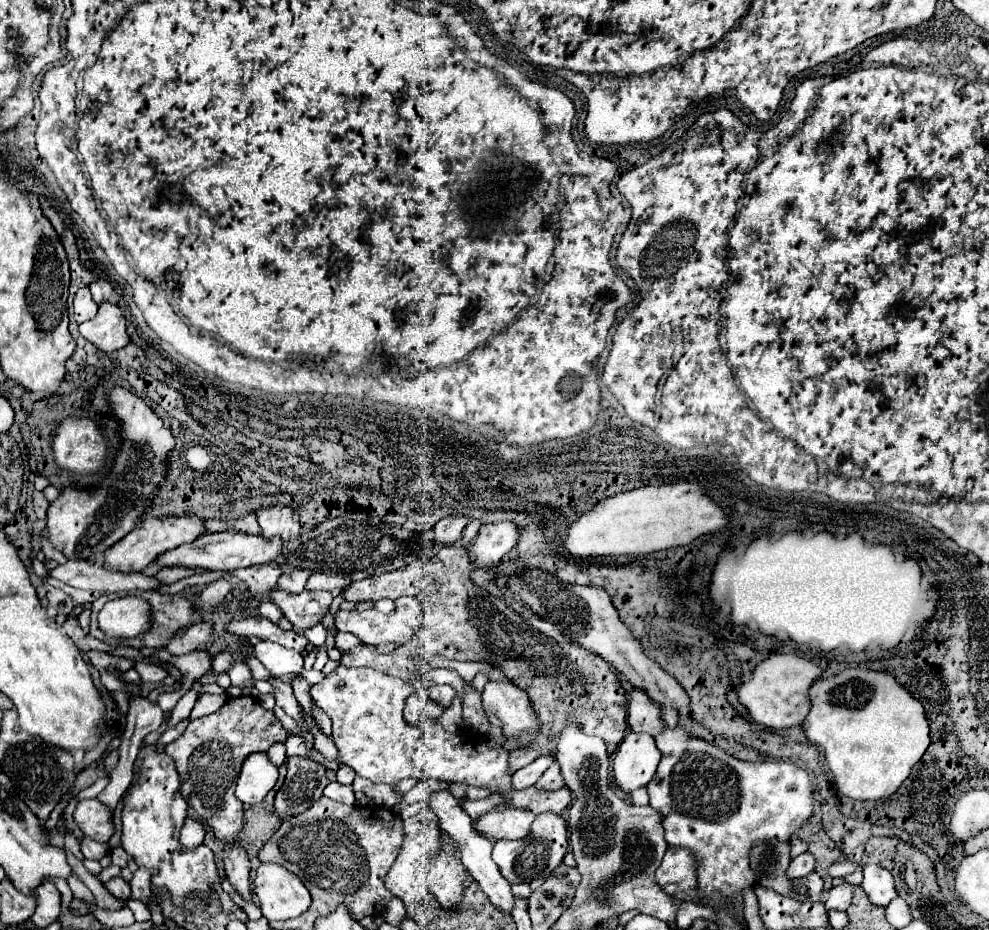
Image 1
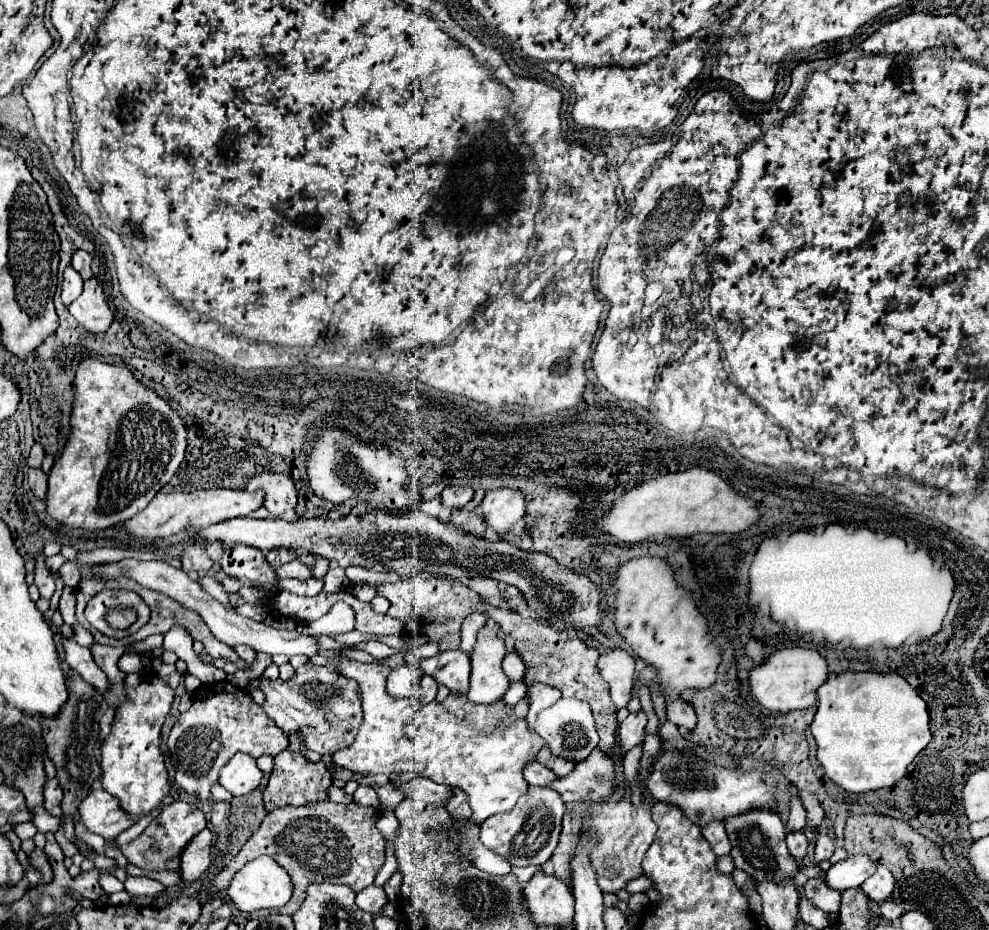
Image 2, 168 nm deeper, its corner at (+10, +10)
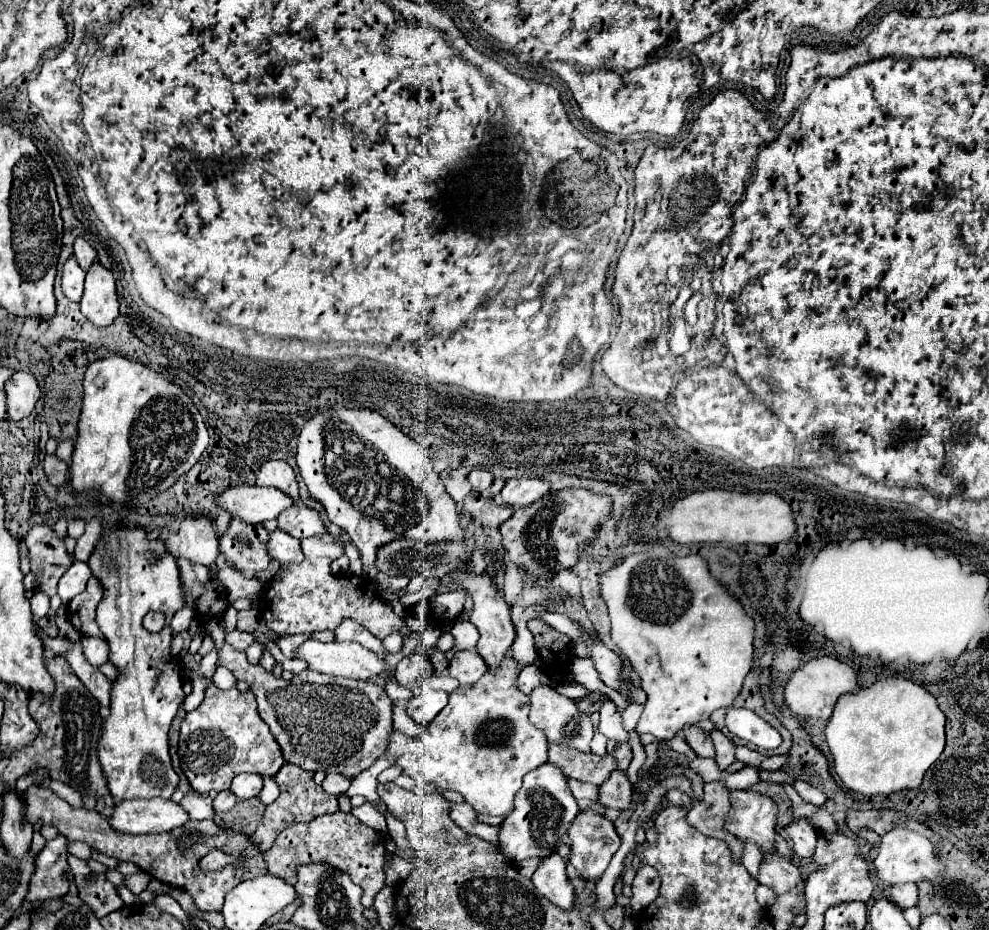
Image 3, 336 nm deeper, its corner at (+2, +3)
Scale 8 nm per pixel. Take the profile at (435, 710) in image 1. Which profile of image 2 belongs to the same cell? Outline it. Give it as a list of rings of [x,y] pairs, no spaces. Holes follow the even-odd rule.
[[[405,662],[391,668],[387,676],[387,692],[393,698],[417,698],[419,696],[419,678],[423,670],[415,662]]]

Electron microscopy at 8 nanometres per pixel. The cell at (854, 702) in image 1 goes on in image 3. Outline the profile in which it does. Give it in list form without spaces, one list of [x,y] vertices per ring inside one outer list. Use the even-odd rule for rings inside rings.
[[[881,679],[871,687],[845,693],[837,699],[835,711],[825,727],[833,767],[843,785],[861,795],[889,795],[903,789],[917,789],[925,771],[937,761],[945,747],[945,715],[921,685],[909,679]]]

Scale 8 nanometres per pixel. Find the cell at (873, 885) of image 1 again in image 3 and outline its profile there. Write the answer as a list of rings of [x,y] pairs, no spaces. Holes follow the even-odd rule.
[[[891,885],[891,887],[885,887],[883,897],[893,901],[899,909],[909,909],[917,903],[917,885]]]

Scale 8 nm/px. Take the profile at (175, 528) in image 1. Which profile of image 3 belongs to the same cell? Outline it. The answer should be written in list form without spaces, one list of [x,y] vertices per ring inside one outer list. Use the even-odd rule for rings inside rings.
[[[231,487],[217,495],[215,505],[241,521],[263,523],[267,519],[277,519],[283,509],[293,505],[293,499],[271,487]]]

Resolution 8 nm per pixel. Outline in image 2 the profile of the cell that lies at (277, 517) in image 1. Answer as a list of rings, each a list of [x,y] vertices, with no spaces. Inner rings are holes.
[[[263,472],[249,480],[247,490],[265,490],[265,508],[269,514],[281,516],[285,510],[295,508],[297,490],[289,474],[283,472]]]

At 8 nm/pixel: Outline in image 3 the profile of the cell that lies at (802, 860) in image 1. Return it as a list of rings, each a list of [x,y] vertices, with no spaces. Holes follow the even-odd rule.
[[[797,819],[787,827],[787,833],[793,841],[793,851],[801,857],[801,859],[809,859],[813,855],[815,849],[815,841],[817,841],[817,829],[805,821],[805,819]]]

